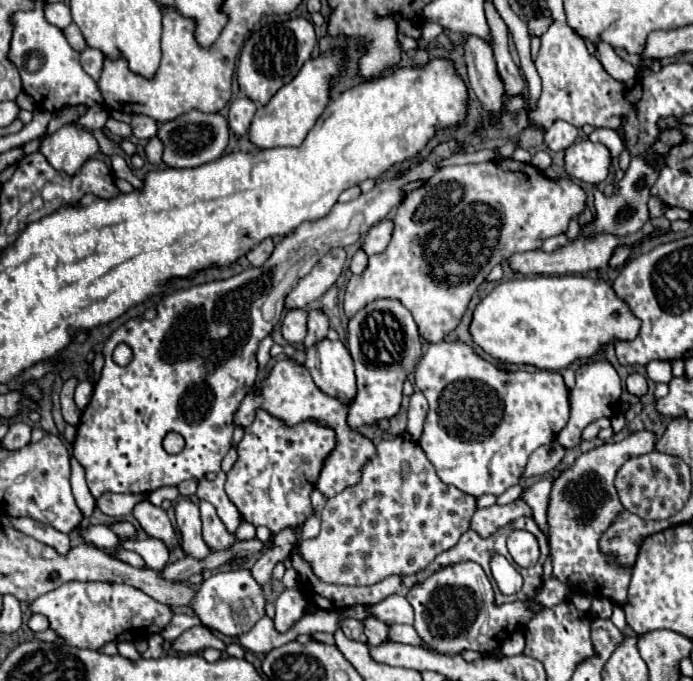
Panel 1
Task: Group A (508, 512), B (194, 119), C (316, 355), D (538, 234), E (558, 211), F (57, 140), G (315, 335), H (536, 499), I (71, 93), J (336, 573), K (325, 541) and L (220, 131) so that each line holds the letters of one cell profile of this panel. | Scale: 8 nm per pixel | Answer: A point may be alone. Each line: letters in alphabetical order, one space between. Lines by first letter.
A
B L
C
D E
F
G
H
I
J K

